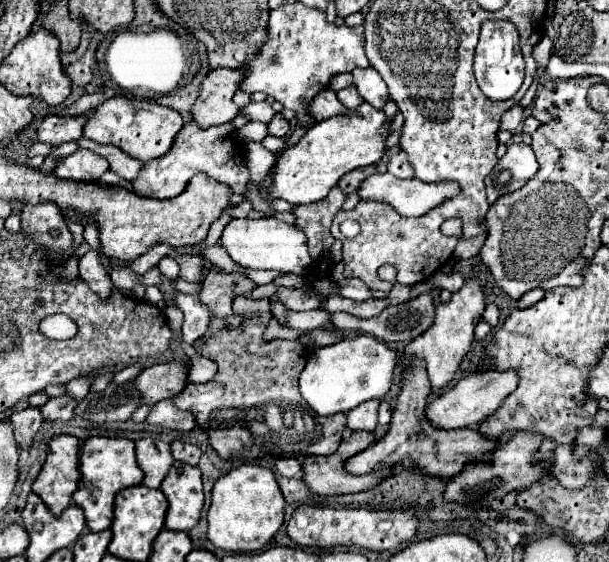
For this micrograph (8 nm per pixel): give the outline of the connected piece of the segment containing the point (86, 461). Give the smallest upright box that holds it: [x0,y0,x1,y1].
[74,437,144,533]

